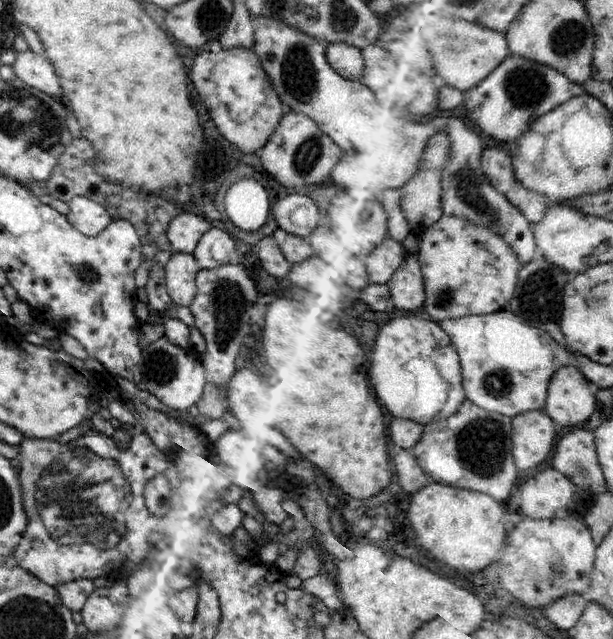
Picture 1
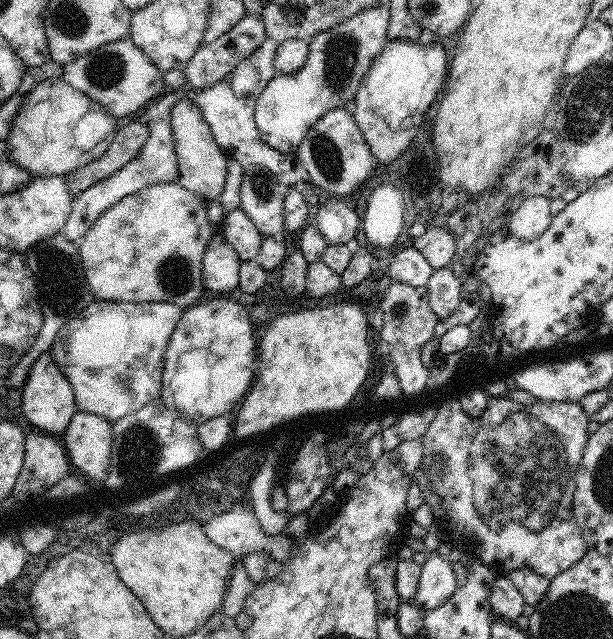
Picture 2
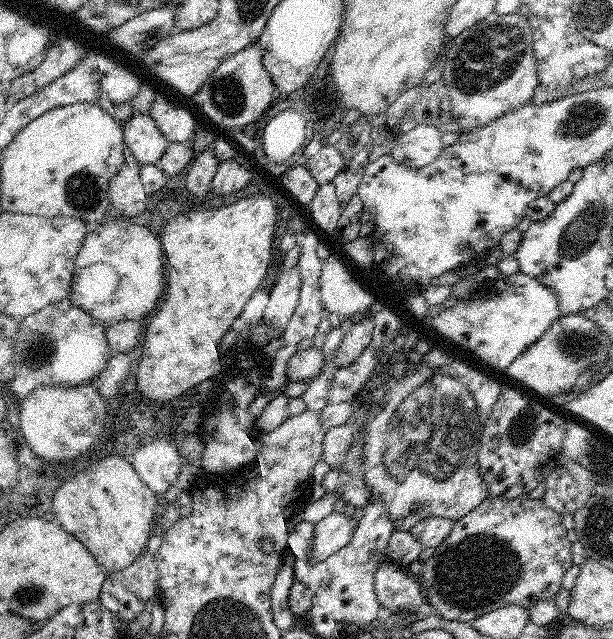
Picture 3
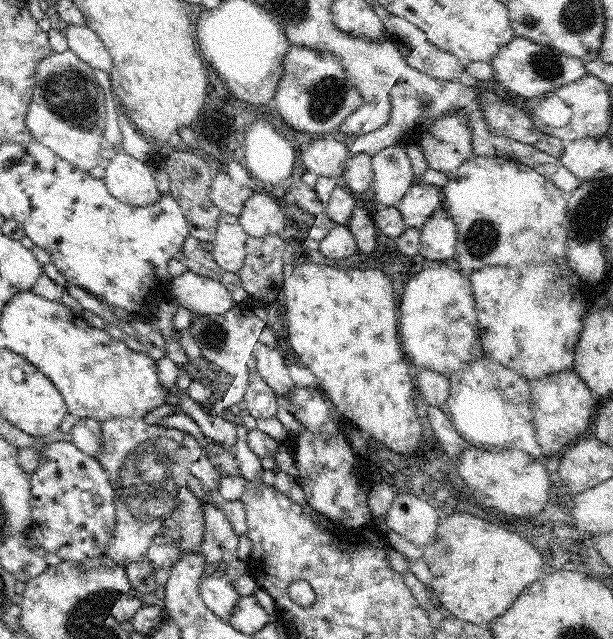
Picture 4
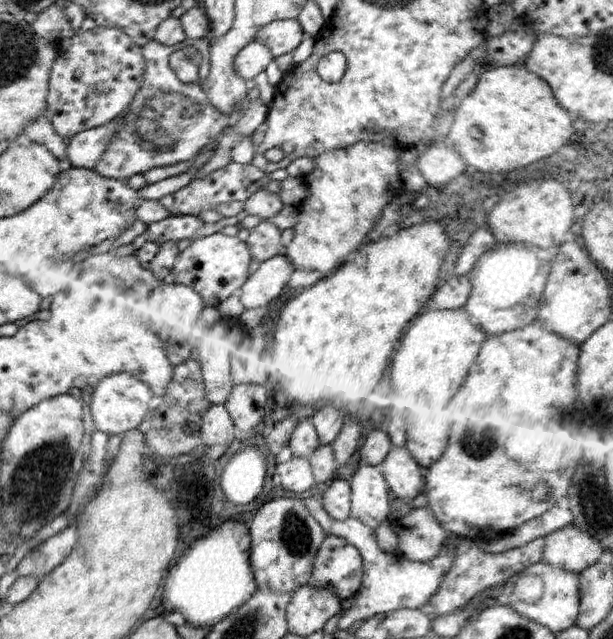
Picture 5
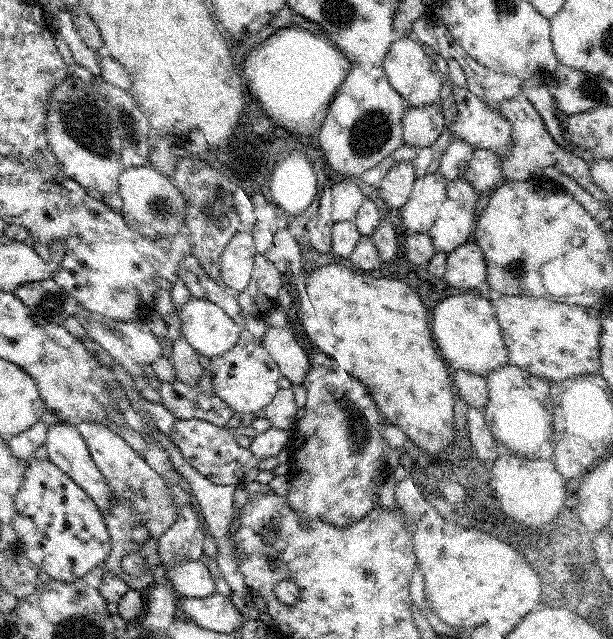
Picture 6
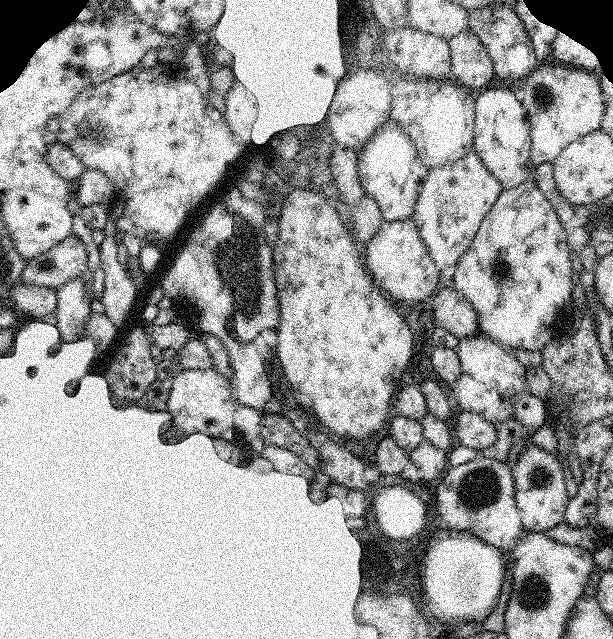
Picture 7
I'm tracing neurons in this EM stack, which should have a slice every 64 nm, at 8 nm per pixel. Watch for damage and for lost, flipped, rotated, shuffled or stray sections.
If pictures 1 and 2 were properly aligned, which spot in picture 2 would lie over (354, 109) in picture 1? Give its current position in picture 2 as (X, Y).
(284, 103)

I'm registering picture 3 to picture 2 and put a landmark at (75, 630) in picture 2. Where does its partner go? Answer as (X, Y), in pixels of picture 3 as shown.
(29, 590)

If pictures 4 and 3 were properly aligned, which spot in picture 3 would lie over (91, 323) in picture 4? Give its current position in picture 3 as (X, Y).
(464, 299)

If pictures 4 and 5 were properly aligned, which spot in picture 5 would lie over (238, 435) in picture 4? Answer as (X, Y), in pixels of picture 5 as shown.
(243, 207)

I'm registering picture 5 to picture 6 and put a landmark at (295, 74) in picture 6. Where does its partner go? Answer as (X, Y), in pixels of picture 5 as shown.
(210, 582)

